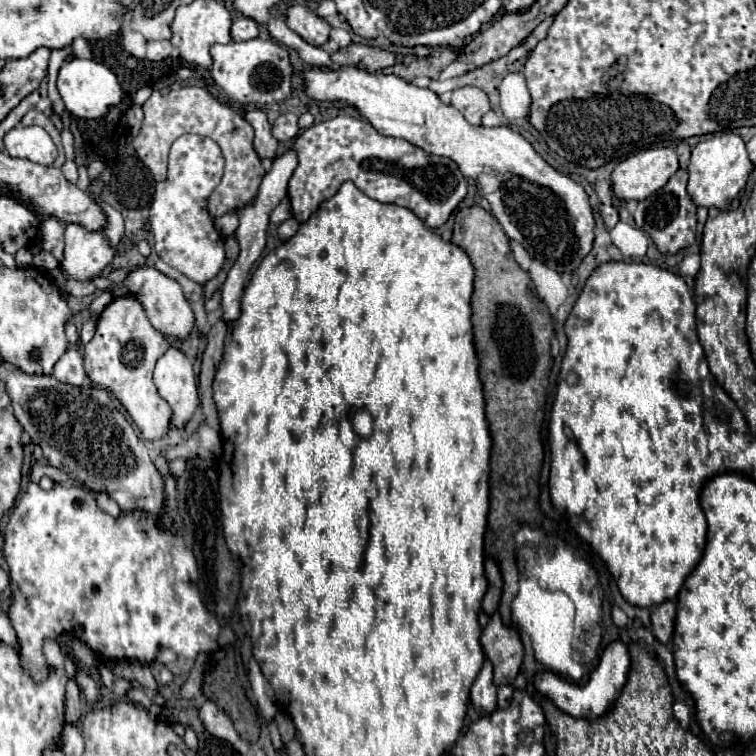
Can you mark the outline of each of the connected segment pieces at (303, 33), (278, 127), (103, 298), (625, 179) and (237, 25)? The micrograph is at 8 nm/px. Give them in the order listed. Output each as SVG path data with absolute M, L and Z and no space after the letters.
M293 4L287 10L287 26L313 46L323 46L329 40L331 26L321 16L317 16L309 6Z
M281 114L275 124L273 124L273 136L279 142L289 142L299 136L299 126L297 126L297 116L295 114Z
M101 292L101 294L93 300L93 304L91 304L91 316L97 318L97 312L103 312L105 306L107 306L111 300L113 300L113 296L111 296L109 292Z
M649 148L619 162L611 174L613 192L621 200L645 200L679 170L673 148Z
M237 18L237 20L233 20L231 38L235 42L257 38L257 34L259 34L259 26L255 24L255 20L251 20L251 18Z

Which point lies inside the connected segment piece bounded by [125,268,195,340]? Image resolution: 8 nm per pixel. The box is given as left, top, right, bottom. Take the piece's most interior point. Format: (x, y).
(163, 300)

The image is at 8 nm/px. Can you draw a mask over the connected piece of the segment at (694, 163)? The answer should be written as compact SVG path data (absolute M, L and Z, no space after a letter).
M723 132L703 138L691 150L691 162L687 170L689 170L687 192L697 206L705 208L715 206L719 210L729 210L739 204L739 198L745 190L745 182L753 170L753 162L747 156L743 138L733 132Z

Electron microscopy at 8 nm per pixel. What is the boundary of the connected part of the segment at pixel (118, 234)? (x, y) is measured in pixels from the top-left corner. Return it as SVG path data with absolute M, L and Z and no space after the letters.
M91 194L91 198L93 198L95 202L99 202L99 204L101 204L101 208L103 208L103 212L107 214L107 230L105 230L105 238L107 238L109 246L117 246L117 244L121 242L123 234L125 234L125 228L123 228L123 216L121 216L115 208L111 208L111 206L103 204L97 196L93 196L93 194Z

